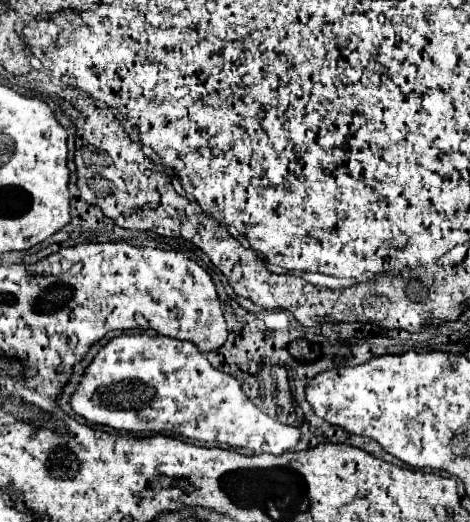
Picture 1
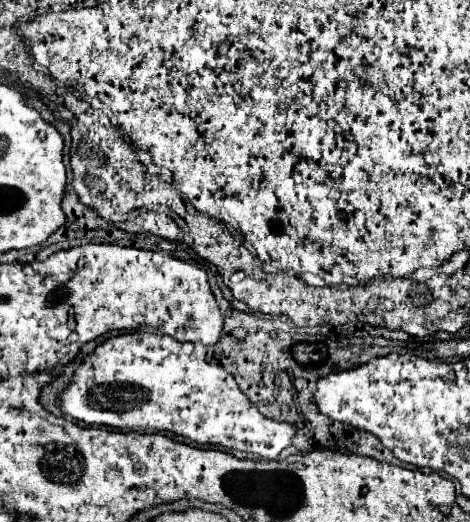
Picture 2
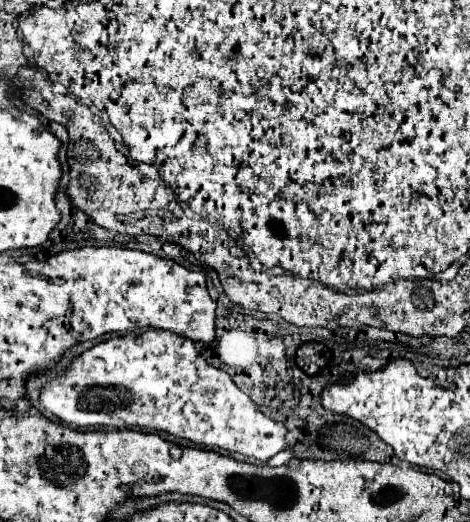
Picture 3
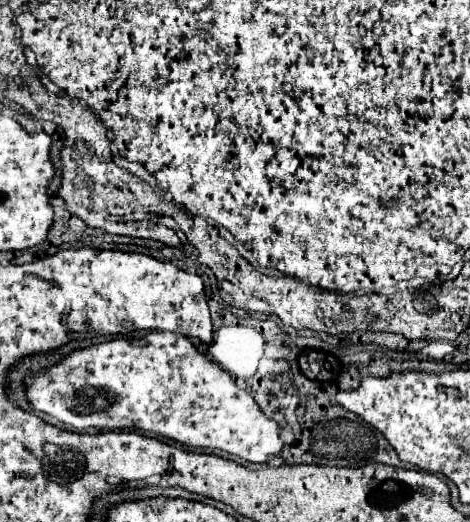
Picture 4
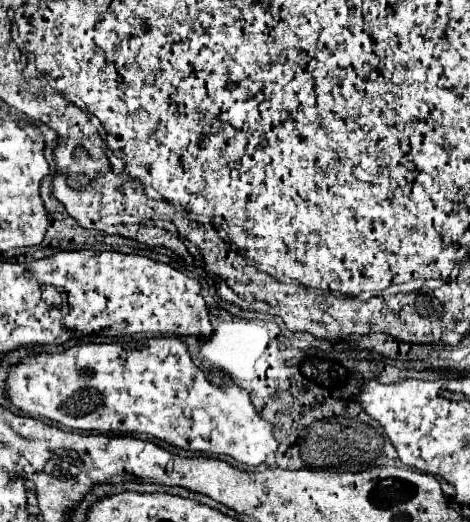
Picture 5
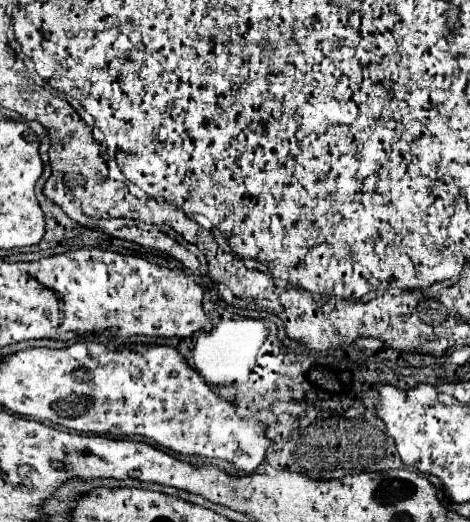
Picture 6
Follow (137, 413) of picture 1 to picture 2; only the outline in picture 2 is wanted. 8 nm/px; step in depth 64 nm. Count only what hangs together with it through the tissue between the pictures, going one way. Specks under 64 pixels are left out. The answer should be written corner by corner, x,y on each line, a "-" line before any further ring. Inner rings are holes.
132,332
112,336
100,344
78,366
72,384
60,396
64,412
86,426
110,426
118,430
138,432
174,432
198,444
214,444
230,450
250,452
260,458
278,458
278,454
292,444
296,428
288,422
276,422
258,412
258,408
238,388
234,376
220,366
208,364
194,354
192,342
178,342
166,334

